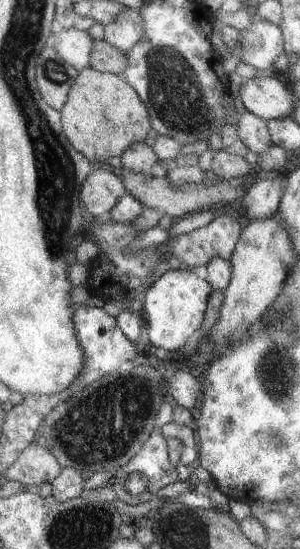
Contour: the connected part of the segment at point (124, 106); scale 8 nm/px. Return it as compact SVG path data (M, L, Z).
M91 66L79 71L77 77L72 81L65 105L61 107L60 121L63 134L69 139L69 144L92 164L98 163L101 166L106 166L111 158L120 156L124 169L150 174L152 167L160 162L159 157L155 155L154 147L149 147L144 142L152 129L149 111L132 86L128 85L123 74L100 72Z

